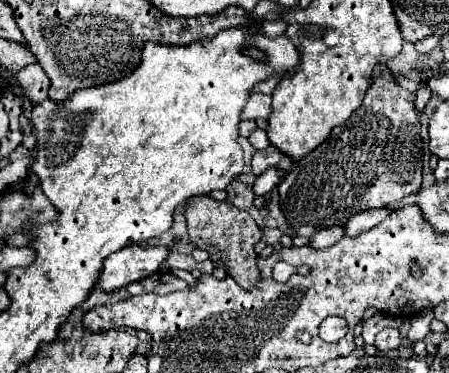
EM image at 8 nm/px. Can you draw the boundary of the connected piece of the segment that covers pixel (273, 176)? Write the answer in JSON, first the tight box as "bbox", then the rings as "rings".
{"bbox":[254,171,284,195],"rings":[[[264,171],[264,173],[256,179],[256,183],[254,183],[254,193],[256,193],[256,195],[266,195],[266,193],[270,193],[270,191],[280,183],[282,177],[284,177],[284,171]]]}

